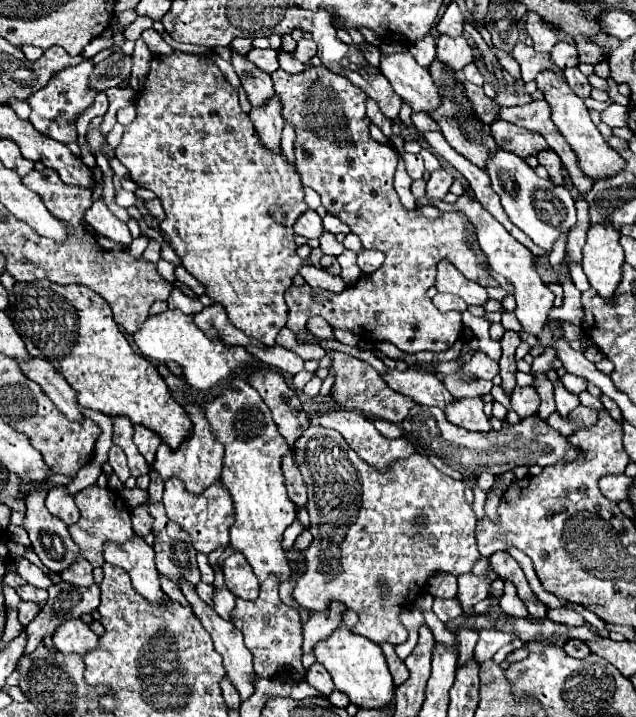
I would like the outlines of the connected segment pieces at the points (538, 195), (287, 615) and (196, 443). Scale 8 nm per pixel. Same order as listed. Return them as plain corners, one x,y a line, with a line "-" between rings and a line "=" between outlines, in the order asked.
496,150
486,164
486,172
492,178
492,188
498,192
510,220
546,254
552,252
554,242
562,234
568,234
570,228
576,226
576,206
570,192
564,186
554,186
550,180
528,172
528,164
516,154
=
264,582
260,586
260,596
256,602
236,600
236,614
234,620
236,628
244,634
244,644
254,656
254,670
260,678
274,678
280,666
292,666
298,672
306,672
302,668
302,628
300,628
300,614
296,608
282,604
278,598
278,582
=
186,404
184,406
186,412
190,414
192,420
192,438
188,438
178,450
170,450
168,444
160,444
158,454
154,464
150,466
152,472
158,472
160,478
166,482
170,478
178,478
182,480
184,488
190,494
202,494
210,484
216,484
220,480
222,474
222,458
224,458
224,448
222,444
216,440
216,436
210,432
208,420
204,416
204,410
198,404

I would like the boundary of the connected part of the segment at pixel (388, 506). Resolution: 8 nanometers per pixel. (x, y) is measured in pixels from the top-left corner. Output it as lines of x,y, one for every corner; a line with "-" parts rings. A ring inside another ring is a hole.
310,422
296,440
294,462
308,490
310,532
314,540
306,548
306,572
296,580
292,596
300,606
312,612
324,612
332,602
342,602
348,610
358,614
358,624
354,626
356,634
376,644
406,642
406,628
400,622
400,612
404,606
414,604
418,592
426,588
428,578
434,572
448,572
452,576
470,572
480,556
474,536
476,516
464,500
464,482
442,474
422,454
412,454
408,462
398,462
388,474
380,474
348,446
338,430
324,428
316,422
-
416,514
424,514
424,530
412,530

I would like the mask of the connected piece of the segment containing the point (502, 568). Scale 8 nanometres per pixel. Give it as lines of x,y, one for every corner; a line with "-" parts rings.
508,552
492,554
490,556
490,566
498,576
510,580
516,586
520,600
534,600
536,598
528,580
526,580
526,576
524,576
524,572
522,572
522,568
520,568
520,564

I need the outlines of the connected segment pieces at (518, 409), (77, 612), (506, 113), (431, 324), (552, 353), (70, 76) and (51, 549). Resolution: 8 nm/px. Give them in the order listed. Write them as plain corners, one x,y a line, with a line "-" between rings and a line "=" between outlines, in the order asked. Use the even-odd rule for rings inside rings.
516,386
510,400
512,400
512,410
514,410
520,418
534,416
536,410
538,410
538,404
540,404
540,396
538,396
538,392
536,392
534,386
528,386
528,388
=
66,582
54,584
48,588
48,600
36,614
36,618
26,626
26,646
24,654
28,656
36,650
36,646
50,634
56,632
56,628
70,618
80,618
82,614
92,614
100,604
100,588
94,584
92,588
76,588
68,586
=
546,100
530,102
524,106
510,106
510,108
500,106
498,118
512,122
516,126
540,132
546,138
548,146
560,156
562,164
568,168
568,174
570,174
574,186
580,192
588,192
588,186
592,186
594,182
584,172
580,172
580,168
576,166
576,156
572,154
572,148
564,142
564,138
560,136
560,132
556,130
556,126
550,120
550,106
=
308,66
304,72
288,74
282,68
272,72
274,92
282,104
282,118
290,122
296,130
296,172
302,178
304,186
314,188
320,198
322,206
328,210
328,214
340,218
350,226
350,230
360,236
364,248
376,248
386,254
384,264
372,272
360,276
360,280
354,284
354,292
350,292
350,286
342,294
330,294
328,290
312,288
308,284
304,286
292,286
286,294
288,304
288,328
294,334
304,334
306,344
316,344
316,336
306,328
308,320
314,316
324,318
332,328
338,330
350,330
358,336
372,338
376,342
390,342
398,346
404,352
420,352
420,350
434,350
444,352
452,348
452,344
461,336
463,329
460,312
452,310
448,314
440,312
432,300
426,296
426,288
435,283
436,264
440,258
448,258
466,278
474,280
483,287
497,287
499,284
490,275
486,255
481,249
473,250
468,242
468,234
475,233
472,222
462,210
456,212
444,212
442,218
428,220
420,216
416,210
408,212
392,186
398,154
392,146
382,146
376,140
370,138
370,120
366,116
366,94
348,82
348,78
340,74
332,74
326,66
=
544,346
544,352
534,358
532,362
532,376
544,376
548,370
552,370
552,362
558,360
554,346
=
92,58
82,60
76,66
68,66
66,70
58,72
48,86
44,86
42,90
38,90
36,94
32,94
28,98
28,104
32,108
30,114
30,122
32,126
40,132
46,134
62,144
70,144
70,142
78,142
78,132
76,132
76,118
80,116
82,110
86,110
94,98
96,98
96,90
90,86
90,74
94,70
94,62
=
52,474
52,478
48,480
48,484
44,486
42,492
32,490
32,494
28,494
28,510
26,510
26,522
24,522
24,528
26,528
26,532
30,534
34,552
38,554
38,558
42,560
42,564
44,564
46,568
50,568
52,572
62,572
62,570
70,568
70,566
78,560
78,556
80,556
80,548
78,548
76,542
70,538
68,526
64,526
64,522
62,522
60,518
52,516
52,514
48,512
48,508
44,506
46,492
48,492
50,486
56,486
56,484
68,484
71,480
71,477
64,474
-
60,542
62,542
62,548
60,548

